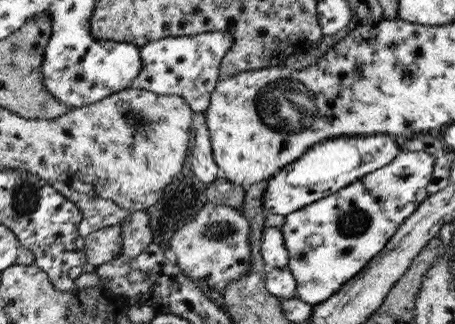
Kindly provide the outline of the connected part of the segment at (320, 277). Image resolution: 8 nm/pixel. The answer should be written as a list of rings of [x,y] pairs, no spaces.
[[[401,151],[400,154],[393,160],[389,162],[385,167],[379,168],[374,172],[371,172],[369,175],[363,177],[363,180],[359,182],[356,180],[342,188],[337,193],[327,196],[326,199],[317,200],[300,210],[297,210],[291,214],[286,215],[285,223],[280,226],[283,236],[284,236],[284,245],[288,252],[289,264],[287,269],[291,272],[291,275],[295,278],[296,283],[296,293],[297,296],[304,300],[307,304],[315,306],[316,304],[321,304],[324,300],[327,300],[330,296],[333,296],[333,293],[336,293],[347,281],[353,279],[353,276],[356,276],[364,267],[367,265],[370,260],[379,254],[385,245],[389,242],[389,239],[395,234],[395,231],[405,222],[406,218],[409,218],[413,212],[417,211],[417,208],[421,205],[421,202],[425,201],[429,195],[427,195],[426,186],[431,182],[434,172],[434,163],[435,159],[431,155],[422,152],[404,152]]]

